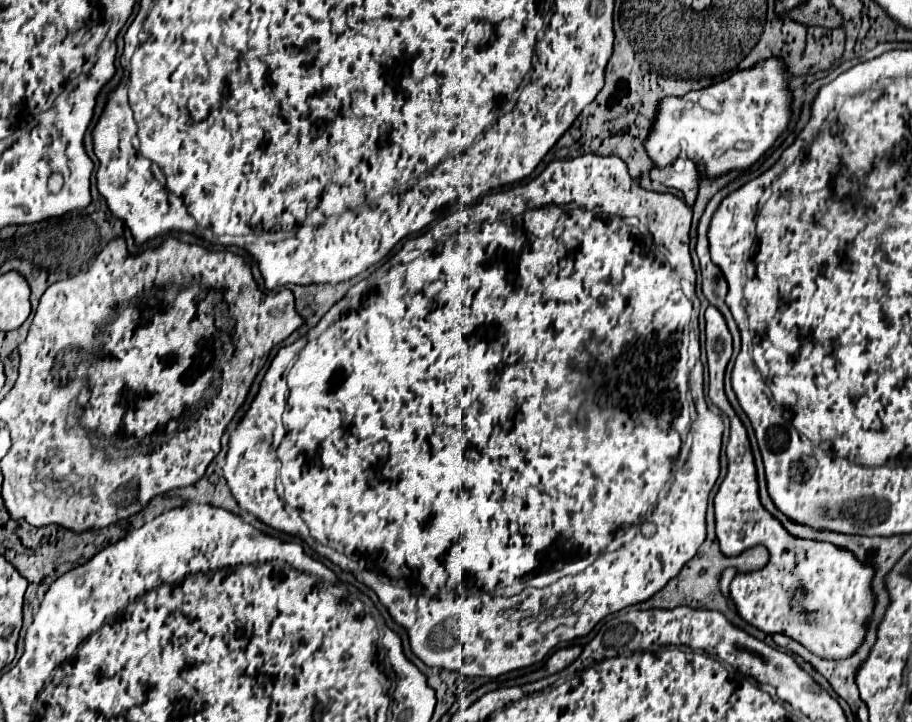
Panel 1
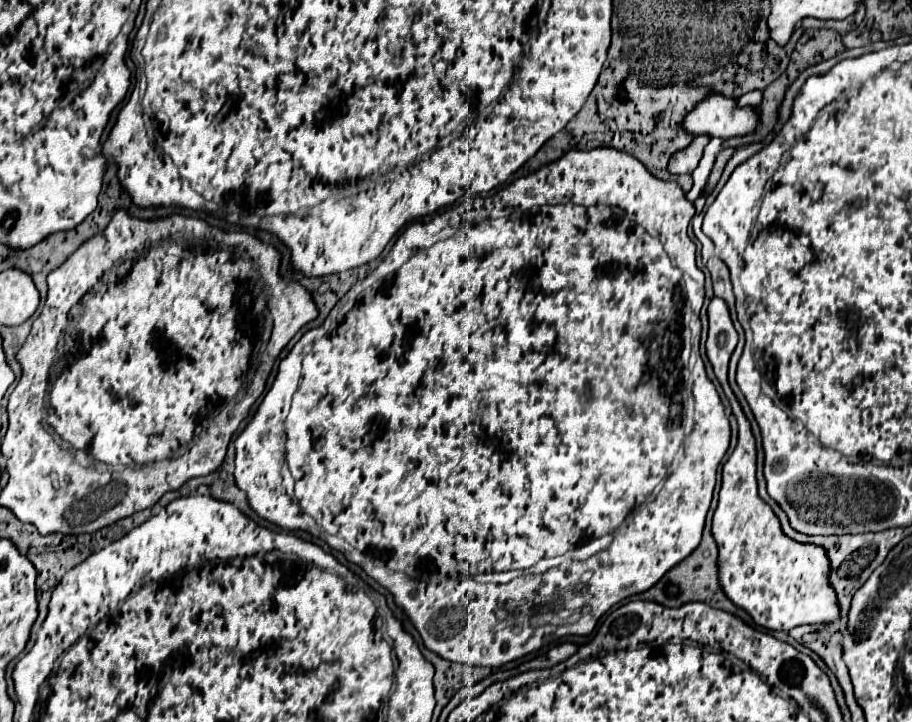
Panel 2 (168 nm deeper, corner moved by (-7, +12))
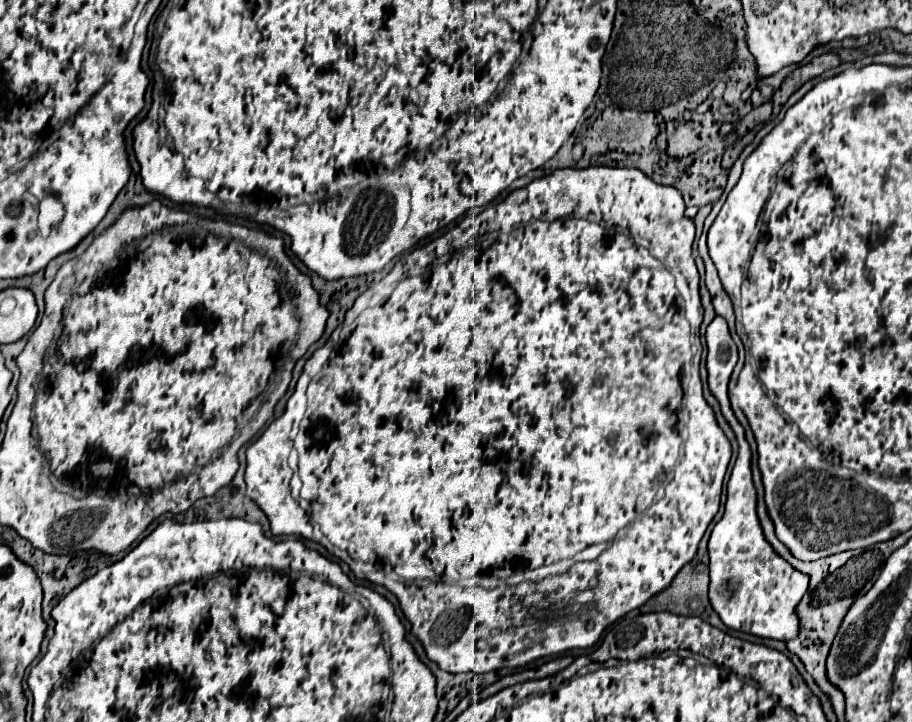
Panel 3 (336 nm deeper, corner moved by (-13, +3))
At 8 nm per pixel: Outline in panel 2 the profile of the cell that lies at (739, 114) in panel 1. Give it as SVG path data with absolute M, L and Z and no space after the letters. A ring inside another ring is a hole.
M710 94L686 118L684 130L692 136L708 134L710 138L728 140L732 136L752 134L758 126L758 112L754 108L736 108L734 98Z

